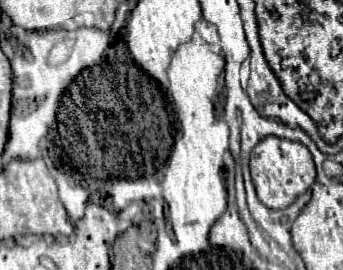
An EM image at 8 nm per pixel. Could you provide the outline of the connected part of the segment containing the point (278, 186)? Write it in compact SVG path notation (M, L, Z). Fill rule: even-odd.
M267 136L251 152L251 178L259 200L269 208L279 210L293 204L297 196L305 194L311 188L311 184L315 182L315 164L303 144Z

